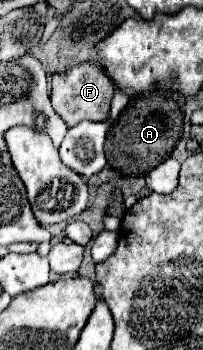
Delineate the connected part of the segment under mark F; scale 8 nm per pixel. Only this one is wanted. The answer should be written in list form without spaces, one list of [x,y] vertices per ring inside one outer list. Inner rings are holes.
[[[97,60],[81,62],[77,66],[71,66],[65,74],[53,76],[53,90],[51,90],[51,102],[55,112],[69,124],[75,126],[83,120],[91,122],[105,122],[109,118],[111,110],[111,98],[115,94],[115,82],[109,80],[107,72],[103,72],[103,64]]]

